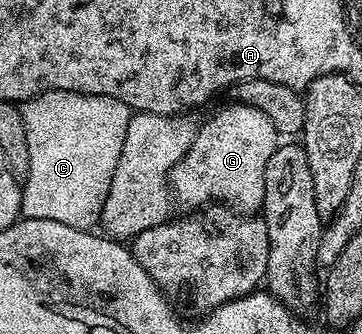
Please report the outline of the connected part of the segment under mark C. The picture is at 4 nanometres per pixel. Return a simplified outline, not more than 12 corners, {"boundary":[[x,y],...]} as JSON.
{"boundary":[[22,101],[22,219],[100,223],[133,109]]}

